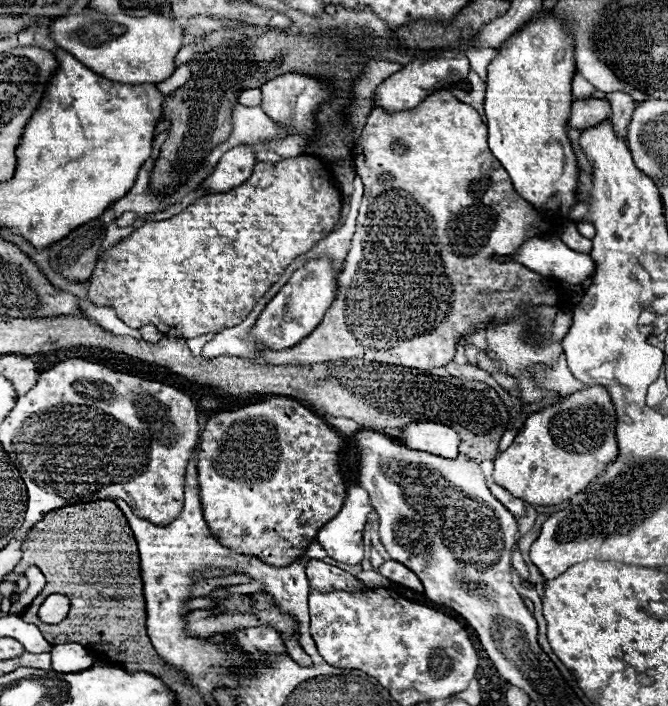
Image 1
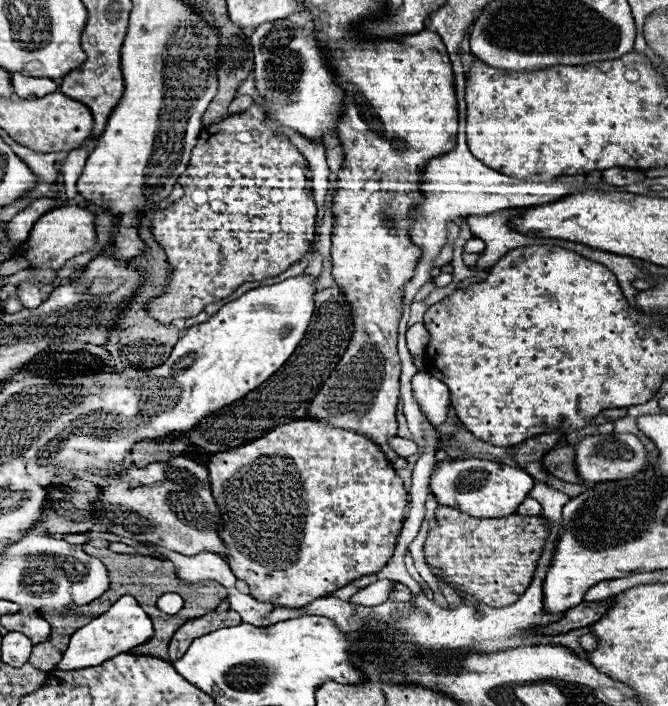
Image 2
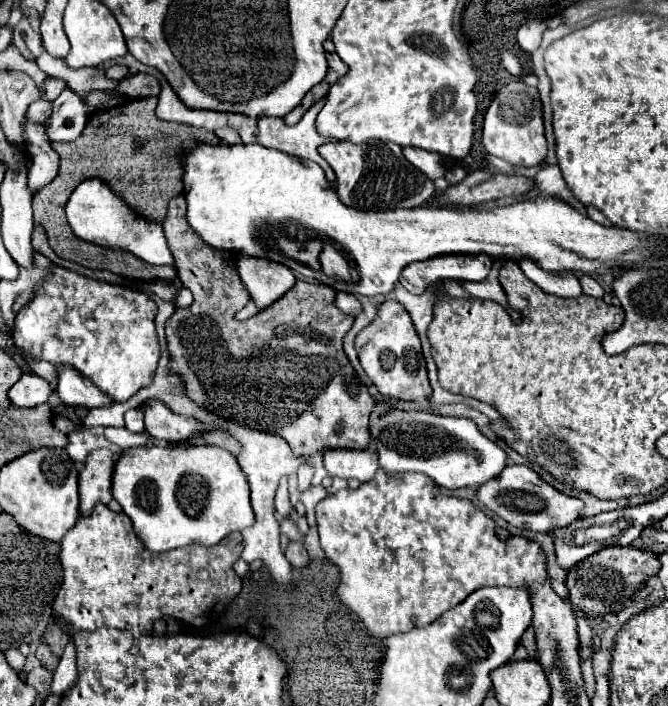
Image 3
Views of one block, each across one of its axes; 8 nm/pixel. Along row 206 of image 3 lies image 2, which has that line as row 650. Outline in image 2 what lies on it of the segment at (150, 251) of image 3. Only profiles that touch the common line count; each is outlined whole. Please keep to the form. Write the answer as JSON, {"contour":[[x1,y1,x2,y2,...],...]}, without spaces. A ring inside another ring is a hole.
{"contour":[[122,596,112,604,112,608,92,620,88,626,76,630,70,638,68,650,62,656,62,662,56,666,56,670,78,670,88,666,98,666,100,662,114,658,118,654,126,654,136,646,142,646,154,638,154,624,150,616,138,606,138,602,132,596]]}

